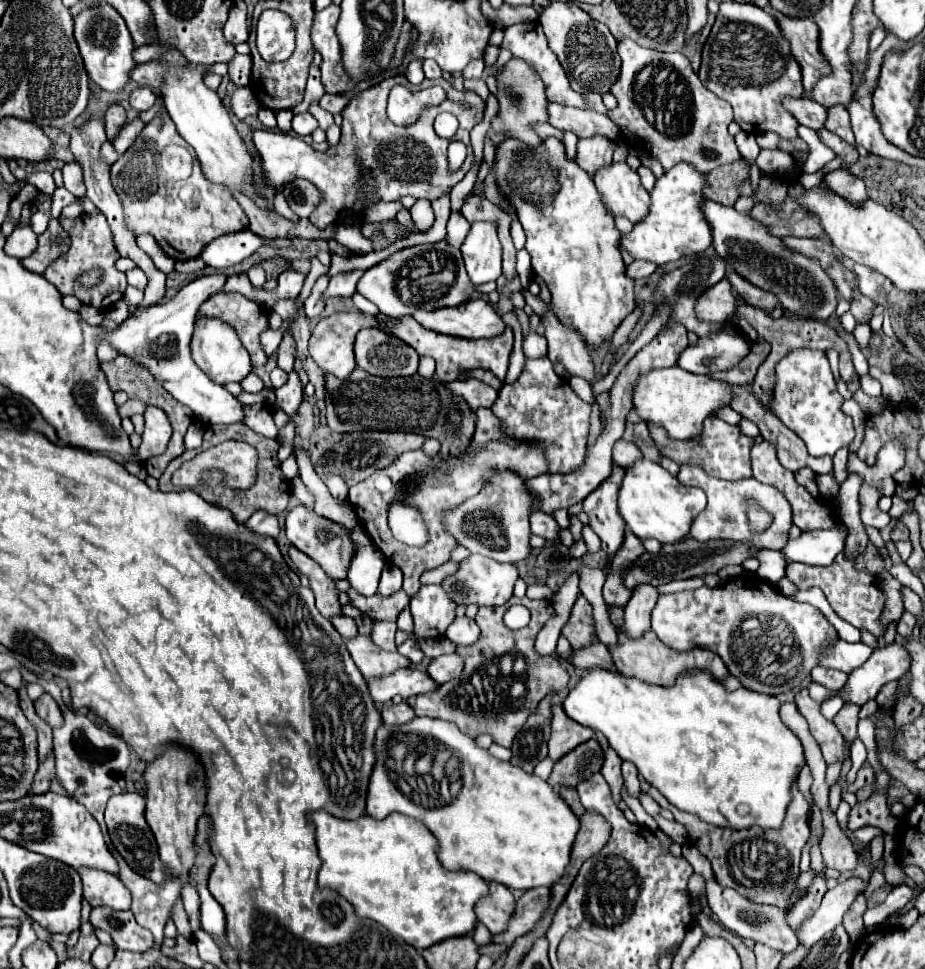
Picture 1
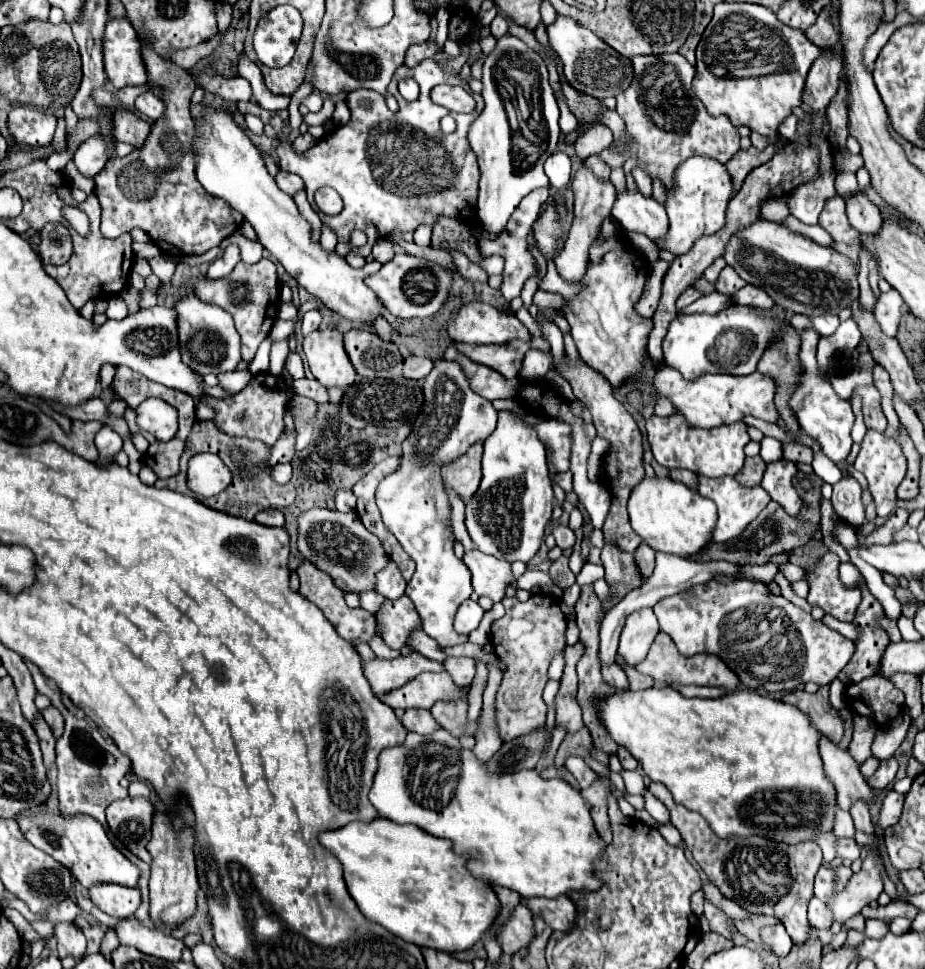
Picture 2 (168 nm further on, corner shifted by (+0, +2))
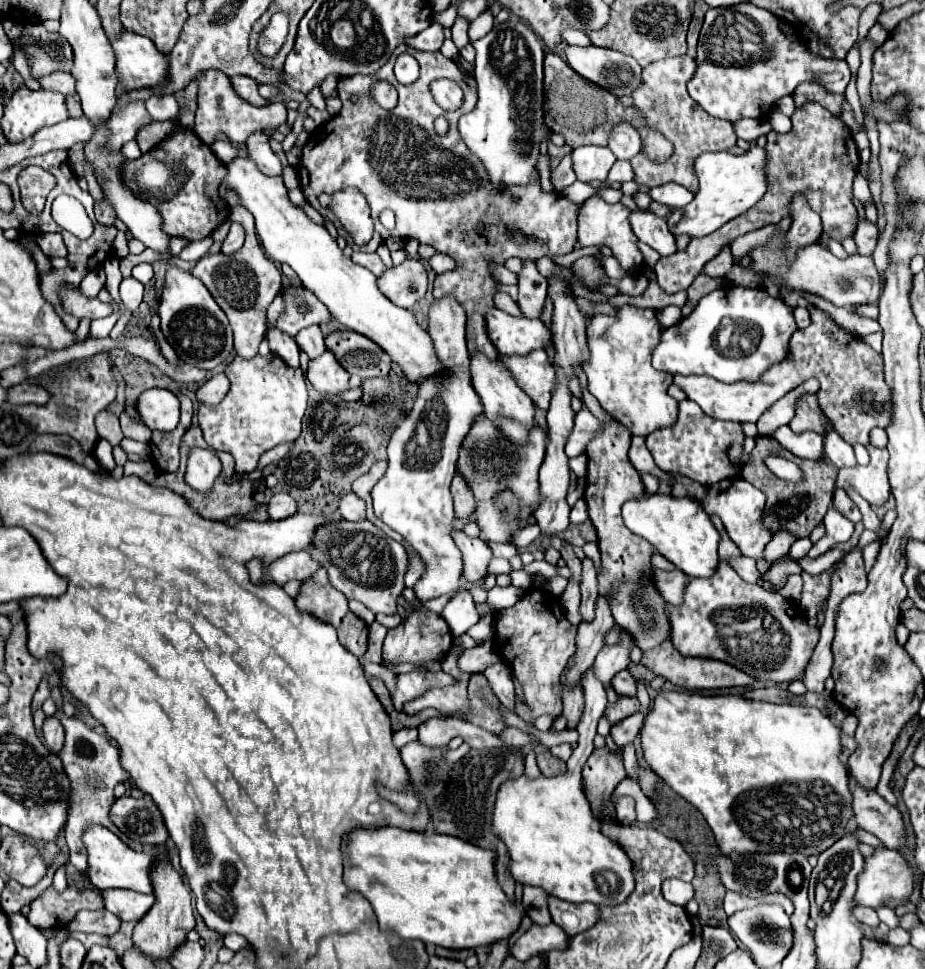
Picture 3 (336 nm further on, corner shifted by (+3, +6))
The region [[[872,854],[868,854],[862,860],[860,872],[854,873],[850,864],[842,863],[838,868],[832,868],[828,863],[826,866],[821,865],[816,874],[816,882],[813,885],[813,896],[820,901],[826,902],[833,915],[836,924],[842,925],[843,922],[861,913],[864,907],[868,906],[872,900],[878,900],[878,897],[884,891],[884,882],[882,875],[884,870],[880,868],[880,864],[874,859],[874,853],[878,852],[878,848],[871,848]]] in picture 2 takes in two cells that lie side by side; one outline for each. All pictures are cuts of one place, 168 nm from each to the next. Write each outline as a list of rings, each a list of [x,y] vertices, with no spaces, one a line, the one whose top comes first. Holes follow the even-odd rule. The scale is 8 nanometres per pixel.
[[[871,848],[872,854],[868,854],[862,860],[860,872],[853,874],[846,887],[840,892],[833,893],[826,902],[833,915],[836,924],[842,925],[843,922],[861,913],[864,907],[868,906],[872,900],[878,900],[878,897],[884,891],[884,882],[882,875],[884,870],[874,859],[874,853],[878,848]]]
[[[828,863],[826,866],[821,865],[816,874],[816,882],[813,885],[813,896],[820,901],[827,902],[833,893],[840,892],[855,874],[850,864],[842,863],[838,868],[832,868]]]

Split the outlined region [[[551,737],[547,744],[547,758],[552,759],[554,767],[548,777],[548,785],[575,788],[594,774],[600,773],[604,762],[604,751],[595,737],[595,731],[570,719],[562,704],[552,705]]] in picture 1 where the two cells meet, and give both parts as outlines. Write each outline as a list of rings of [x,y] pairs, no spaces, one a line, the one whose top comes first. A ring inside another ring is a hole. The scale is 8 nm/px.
[[[561,703],[552,705],[552,713],[547,758],[552,759],[553,763],[558,763],[560,758],[574,750],[576,746],[580,746],[583,742],[588,742],[595,737],[595,731],[570,719],[565,714]]]
[[[596,737],[576,746],[554,763],[548,777],[548,785],[575,788],[594,774],[600,773],[604,762],[604,751]]]

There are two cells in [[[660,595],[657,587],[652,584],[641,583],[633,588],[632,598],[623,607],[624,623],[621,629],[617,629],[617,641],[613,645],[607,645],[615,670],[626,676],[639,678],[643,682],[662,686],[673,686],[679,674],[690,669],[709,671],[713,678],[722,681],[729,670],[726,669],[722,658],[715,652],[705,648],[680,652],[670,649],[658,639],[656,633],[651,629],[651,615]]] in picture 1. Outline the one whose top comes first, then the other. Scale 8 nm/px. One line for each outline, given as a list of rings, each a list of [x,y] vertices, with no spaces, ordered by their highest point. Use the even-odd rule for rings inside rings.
[[[641,583],[633,588],[632,598],[623,607],[624,623],[621,629],[626,635],[638,638],[651,630],[651,615],[660,595],[652,584]]]
[[[617,629],[617,641],[613,645],[607,645],[607,648],[612,657],[615,670],[626,676],[639,678],[643,682],[662,686],[673,686],[679,674],[683,674],[690,669],[709,671],[712,673],[713,678],[719,681],[722,681],[729,672],[722,658],[715,652],[705,648],[694,648],[684,652],[670,649],[658,639],[652,629],[638,638],[632,638],[626,635],[622,629]]]

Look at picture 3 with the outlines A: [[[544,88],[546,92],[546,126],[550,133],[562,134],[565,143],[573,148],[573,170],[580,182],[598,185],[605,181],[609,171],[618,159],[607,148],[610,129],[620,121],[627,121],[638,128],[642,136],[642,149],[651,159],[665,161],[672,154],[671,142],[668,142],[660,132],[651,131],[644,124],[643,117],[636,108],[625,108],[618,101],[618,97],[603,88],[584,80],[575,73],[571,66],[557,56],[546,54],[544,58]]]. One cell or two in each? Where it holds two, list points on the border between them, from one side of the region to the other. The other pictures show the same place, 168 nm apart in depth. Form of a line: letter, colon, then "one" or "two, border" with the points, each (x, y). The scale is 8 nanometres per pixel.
A: two, border (606, 147), (604, 145), (586, 144), (573, 149)

